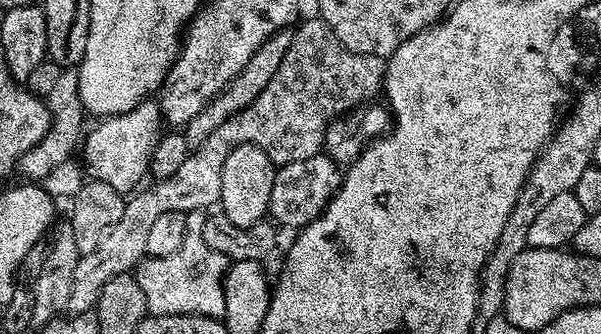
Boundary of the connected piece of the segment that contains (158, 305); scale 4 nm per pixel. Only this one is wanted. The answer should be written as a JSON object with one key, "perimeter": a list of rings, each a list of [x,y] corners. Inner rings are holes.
{"perimeter":[[[190,215],[186,218],[184,243],[176,255],[167,257],[146,257],[137,266],[136,278],[147,300],[148,314],[192,315],[193,317],[217,317],[224,315],[224,287],[222,280],[230,266],[227,257],[220,251],[212,251],[204,243],[202,228],[206,217]]]}

